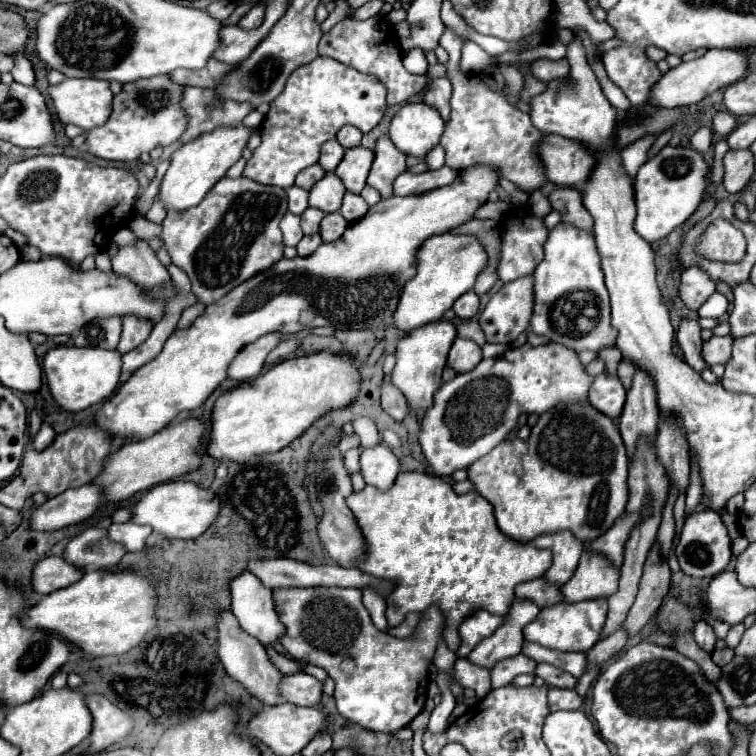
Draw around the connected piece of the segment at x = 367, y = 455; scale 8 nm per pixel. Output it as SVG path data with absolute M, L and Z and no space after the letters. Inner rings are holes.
M376 444L372 448L364 448L360 456L360 466L362 466L362 476L366 484L372 484L380 490L388 490L398 472L400 472L400 462L394 456L394 452L386 444Z

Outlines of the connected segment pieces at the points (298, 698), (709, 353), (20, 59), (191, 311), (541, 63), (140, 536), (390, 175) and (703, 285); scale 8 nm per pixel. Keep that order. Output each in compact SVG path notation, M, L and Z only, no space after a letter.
M304 672L294 676L284 676L280 684L280 694L290 704L316 706L322 700L322 682Z
M728 334L728 336L712 336L708 342L704 342L702 346L702 356L706 360L708 366L714 366L714 364L726 364L728 362L728 356L732 356L732 344L734 344L734 338Z
M18 52L14 62L16 62L12 68L14 80L20 84L26 84L26 86L34 86L34 72L32 72L32 64L28 62L28 58L24 58L22 52Z
M200 302L187 307L183 310L177 328L188 328L190 324L201 314L203 314L206 306Z
M540 58L536 62L532 62L532 74L542 80L542 82L550 82L552 78L568 78L568 60L548 60L548 58Z
M124 522L124 524L112 524L108 528L108 538L114 542L122 542L128 552L138 552L144 548L150 532L152 532L152 528L148 528L148 526Z
M380 136L374 150L374 164L368 176L368 184L376 188L382 198L392 196L392 184L396 176L406 170L406 156L392 144L388 136Z
M688 268L680 276L678 296L690 310L698 310L700 304L714 294L712 280L698 268Z

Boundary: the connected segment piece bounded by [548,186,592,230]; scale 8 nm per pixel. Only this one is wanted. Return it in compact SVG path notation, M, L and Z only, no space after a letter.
M562 186L562 188L554 188L548 194L548 200L552 204L552 208L560 210L564 214L564 222L574 224L576 228L584 228L584 230L592 230L592 216L590 212L584 208L582 204L582 194L576 188L570 186Z

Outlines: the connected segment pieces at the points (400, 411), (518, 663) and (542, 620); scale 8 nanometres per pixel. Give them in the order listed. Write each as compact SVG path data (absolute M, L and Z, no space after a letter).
M384 382L382 384L382 408L394 418L394 420L404 420L404 416L408 414L408 404L404 394L392 384L392 382Z
M524 654L504 658L492 668L492 688L510 684L518 674L534 674L534 670L536 670L536 662L532 662L532 658Z
M584 600L580 604L560 602L552 608L544 608L538 618L524 628L524 638L528 642L536 642L562 652L588 652L596 644L596 640L600 640L600 632L606 624L606 614L606 600Z

